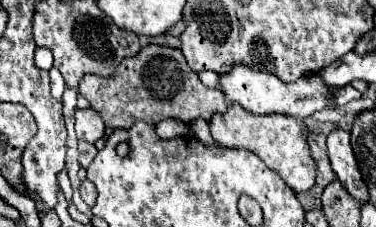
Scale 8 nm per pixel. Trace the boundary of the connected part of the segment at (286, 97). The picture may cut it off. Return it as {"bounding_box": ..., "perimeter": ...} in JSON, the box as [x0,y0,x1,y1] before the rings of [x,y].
{"bounding_box":[221,64,359,120],"perimeter":[[[241,64],[235,66],[227,76],[221,76],[221,88],[227,96],[227,102],[237,102],[251,114],[285,114],[299,120],[311,116],[317,110],[337,108],[337,106],[345,106],[351,100],[359,100],[359,92],[353,86],[343,86],[329,92],[329,88],[323,84],[319,74],[307,74],[301,76],[297,82],[287,84],[273,74],[259,72]]]}

